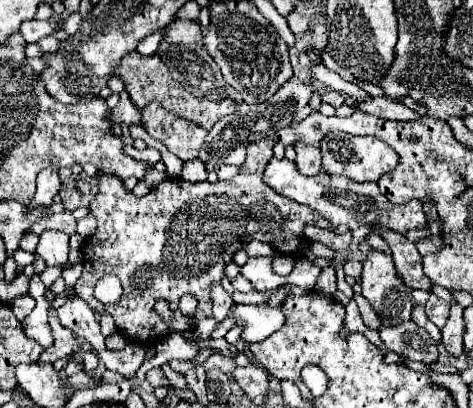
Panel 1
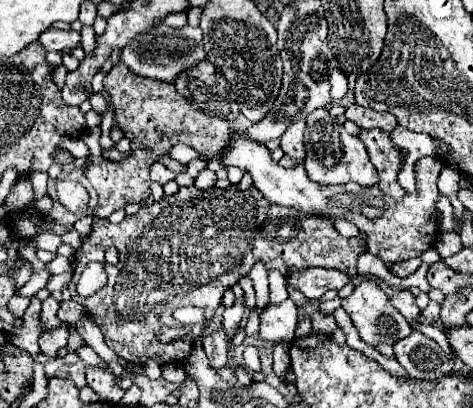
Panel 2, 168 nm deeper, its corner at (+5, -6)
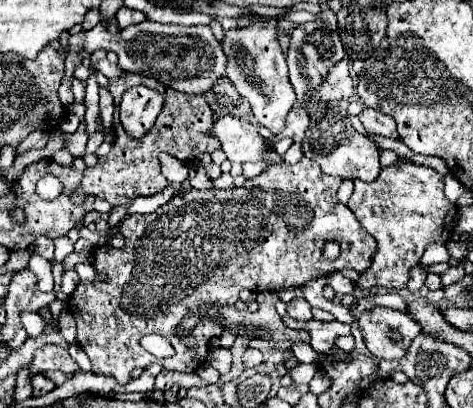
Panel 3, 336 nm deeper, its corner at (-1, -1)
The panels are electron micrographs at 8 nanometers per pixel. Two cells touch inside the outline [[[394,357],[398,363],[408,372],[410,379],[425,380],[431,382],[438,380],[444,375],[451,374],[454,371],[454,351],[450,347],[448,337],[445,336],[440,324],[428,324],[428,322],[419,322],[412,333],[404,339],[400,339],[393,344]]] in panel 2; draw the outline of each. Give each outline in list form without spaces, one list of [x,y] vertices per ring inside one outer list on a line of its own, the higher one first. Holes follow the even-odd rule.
[[[419,322],[416,325],[416,329],[418,329],[419,332],[422,332],[425,336],[428,336],[428,338],[431,338],[431,340],[435,340],[444,351],[444,354],[447,354],[447,356],[450,356],[453,359],[456,358],[454,351],[448,342],[448,337],[445,336],[445,331],[443,331],[440,324],[435,325],[428,324],[428,322]]]
[[[413,328],[412,333],[406,336],[406,338],[396,341],[393,347],[393,358],[398,360],[398,363],[404,367],[405,372],[408,372],[410,375],[410,379],[431,382],[454,371],[455,360],[444,354],[444,351],[435,340],[431,340],[431,338],[419,332],[416,328]]]

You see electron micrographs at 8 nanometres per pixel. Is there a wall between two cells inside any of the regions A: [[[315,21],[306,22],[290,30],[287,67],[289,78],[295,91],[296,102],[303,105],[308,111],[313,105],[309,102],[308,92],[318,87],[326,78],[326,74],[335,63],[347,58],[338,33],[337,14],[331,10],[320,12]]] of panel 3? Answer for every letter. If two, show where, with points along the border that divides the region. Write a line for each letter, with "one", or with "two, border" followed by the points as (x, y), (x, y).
A: one

